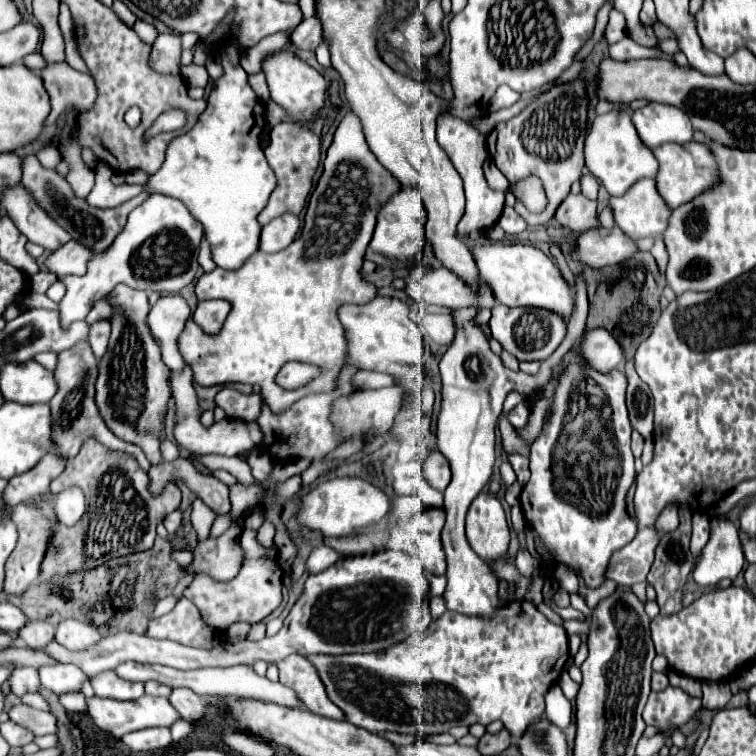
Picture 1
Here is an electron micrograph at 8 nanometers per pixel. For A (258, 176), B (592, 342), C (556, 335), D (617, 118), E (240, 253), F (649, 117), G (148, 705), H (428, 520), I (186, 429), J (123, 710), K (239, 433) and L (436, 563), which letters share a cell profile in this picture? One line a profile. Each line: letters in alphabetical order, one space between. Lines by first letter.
A E
B
C
D
F
G J
H L
I K

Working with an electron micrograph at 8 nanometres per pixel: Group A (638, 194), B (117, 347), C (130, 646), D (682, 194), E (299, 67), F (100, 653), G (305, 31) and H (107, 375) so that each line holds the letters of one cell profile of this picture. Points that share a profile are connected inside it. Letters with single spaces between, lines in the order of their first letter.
A
B H
C F
D
E
G

